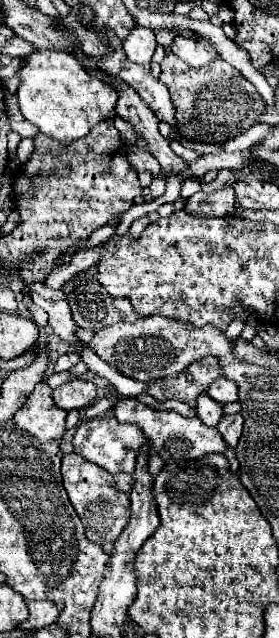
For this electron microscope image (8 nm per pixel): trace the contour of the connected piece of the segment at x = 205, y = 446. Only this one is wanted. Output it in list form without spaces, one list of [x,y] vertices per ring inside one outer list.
[[[123,399],[115,405],[113,409],[117,421],[121,423],[133,423],[139,429],[143,429],[145,437],[151,441],[153,451],[169,465],[169,463],[177,463],[177,461],[189,461],[189,459],[199,459],[203,455],[209,453],[225,453],[229,451],[221,433],[215,427],[207,427],[203,425],[203,421],[199,417],[183,417],[175,411],[157,411],[151,409],[135,399]]]

